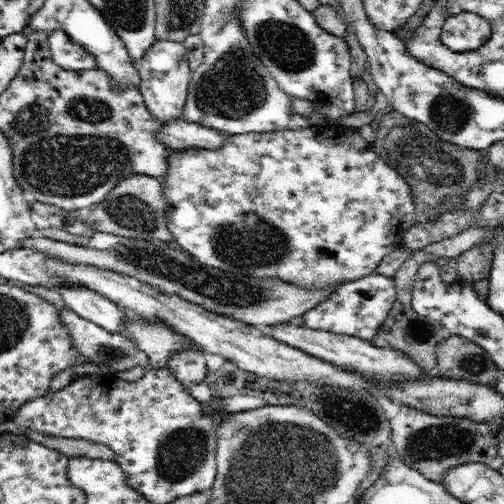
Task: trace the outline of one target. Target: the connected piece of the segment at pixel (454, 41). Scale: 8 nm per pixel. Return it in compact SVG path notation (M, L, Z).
M460 11L445 19L441 39L454 52L476 50L491 35L491 24L475 12Z

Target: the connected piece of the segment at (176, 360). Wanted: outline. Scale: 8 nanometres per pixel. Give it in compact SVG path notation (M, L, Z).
M186 347L171 354L167 367L187 388L190 383L202 382L202 379L208 374L204 356L205 353L200 349Z

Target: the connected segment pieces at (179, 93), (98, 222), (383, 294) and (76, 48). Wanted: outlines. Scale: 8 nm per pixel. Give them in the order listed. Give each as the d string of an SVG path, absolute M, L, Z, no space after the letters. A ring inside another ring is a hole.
M156 39L146 50L140 64L139 89L148 110L162 121L180 119L186 102L193 70L189 66L189 57L183 42L170 42Z
M133 174L118 180L106 198L97 204L90 214L90 225L94 224L96 231L100 232L168 242L173 239L166 224L165 212L168 209L166 199L161 195L160 179L146 174Z
M374 272L364 278L339 284L337 290L331 293L325 302L302 315L304 327L357 337L365 342L371 342L381 330L396 298L397 290L393 278Z
M54 30L49 34L49 49L56 65L64 70L90 70L97 68L97 59L84 45L72 41L63 30Z

